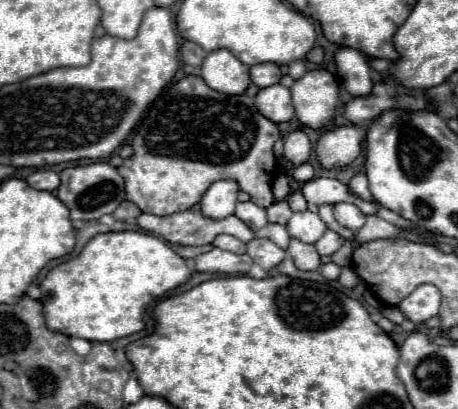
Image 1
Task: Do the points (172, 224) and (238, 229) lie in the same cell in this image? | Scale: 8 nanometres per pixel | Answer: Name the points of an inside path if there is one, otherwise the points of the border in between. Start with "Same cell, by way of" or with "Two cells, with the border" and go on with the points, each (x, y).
Same cell, by way of (205, 222)

